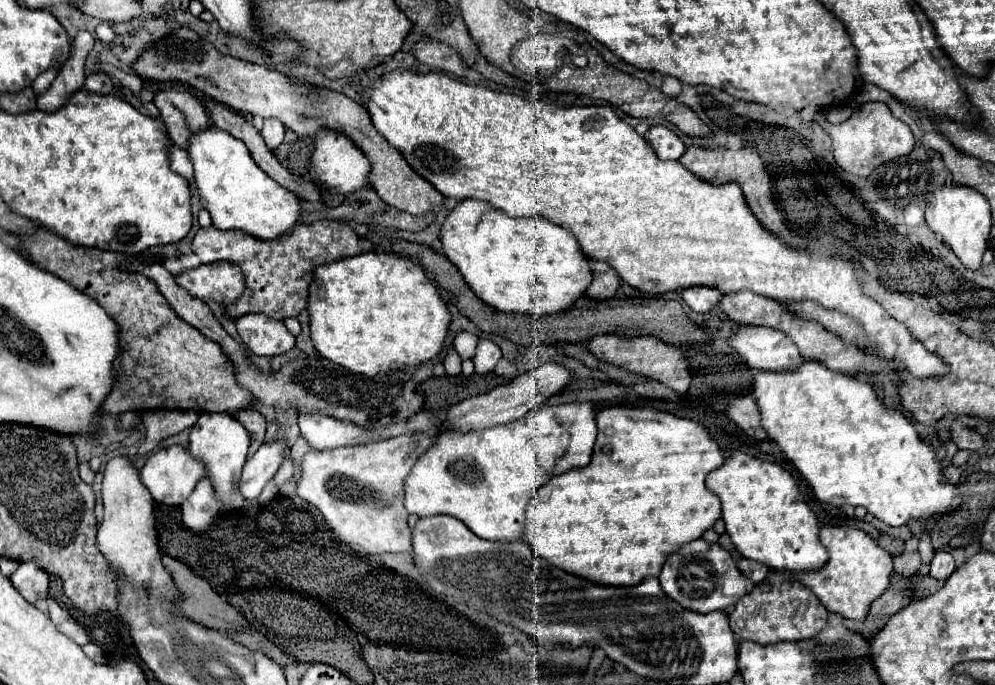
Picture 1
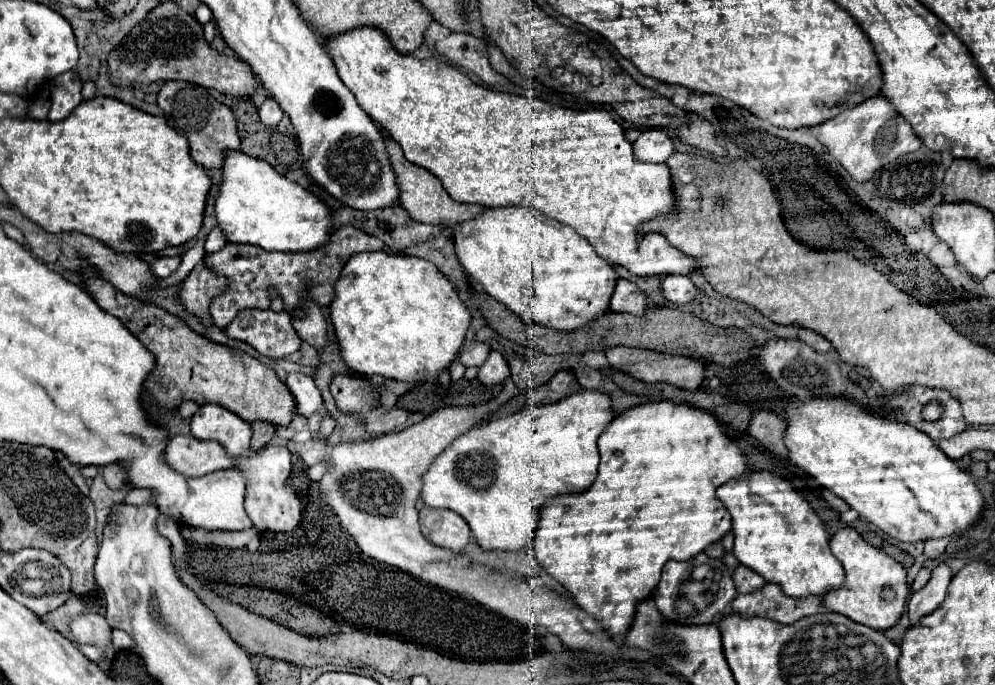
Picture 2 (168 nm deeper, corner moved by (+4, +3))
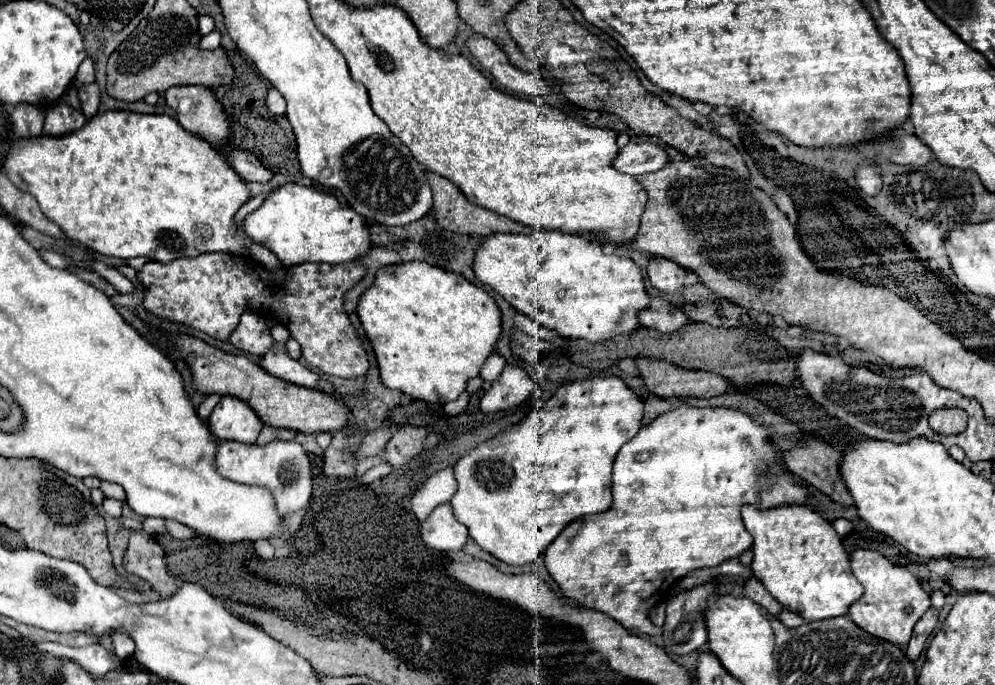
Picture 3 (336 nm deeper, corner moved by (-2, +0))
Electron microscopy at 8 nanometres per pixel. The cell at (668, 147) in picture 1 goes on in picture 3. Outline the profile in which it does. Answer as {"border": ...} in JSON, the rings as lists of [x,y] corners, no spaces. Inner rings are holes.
{"border":[[[628,143],[620,147],[616,159],[612,161],[612,167],[616,167],[620,173],[628,175],[642,175],[650,171],[658,171],[660,167],[668,165],[668,157],[664,149],[660,149],[654,143]]]}

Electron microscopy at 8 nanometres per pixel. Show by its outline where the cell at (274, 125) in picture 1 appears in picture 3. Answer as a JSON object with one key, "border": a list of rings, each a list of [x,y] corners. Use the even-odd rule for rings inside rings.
{"border":[[[270,87],[268,95],[266,95],[266,105],[274,115],[284,115],[286,113],[286,101],[276,87]]]}

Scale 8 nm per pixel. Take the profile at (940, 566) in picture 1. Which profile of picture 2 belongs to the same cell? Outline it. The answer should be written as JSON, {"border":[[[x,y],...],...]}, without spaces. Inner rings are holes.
{"border":[[[940,562],[934,566],[928,584],[922,590],[914,592],[908,602],[908,616],[912,624],[942,604],[950,578],[952,578],[952,572],[946,562]]]}

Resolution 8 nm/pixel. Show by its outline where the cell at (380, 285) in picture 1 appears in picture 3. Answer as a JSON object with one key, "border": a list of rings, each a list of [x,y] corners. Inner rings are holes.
{"border":[[[424,261],[384,267],[384,271],[376,275],[372,289],[360,297],[358,317],[376,351],[384,385],[398,389],[412,399],[440,405],[458,399],[458,395],[466,391],[468,379],[480,375],[484,361],[494,353],[502,333],[500,307],[490,293],[476,287],[462,275],[444,271]]]}

